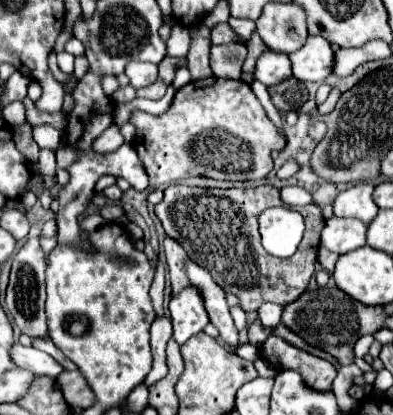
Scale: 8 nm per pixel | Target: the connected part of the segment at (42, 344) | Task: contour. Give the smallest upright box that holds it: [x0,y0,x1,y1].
[32,336,76,370]

